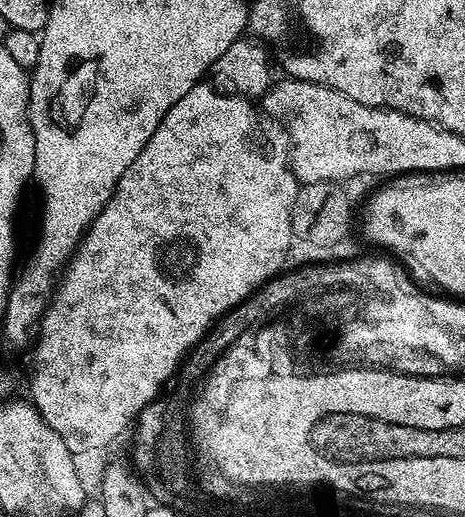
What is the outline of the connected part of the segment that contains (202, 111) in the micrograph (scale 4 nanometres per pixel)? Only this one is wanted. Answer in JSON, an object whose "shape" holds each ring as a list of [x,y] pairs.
{"shape":[[[210,84],[194,86],[188,96],[182,97],[179,102],[172,104],[172,108],[168,108],[156,132],[152,132],[152,140],[144,144],[140,156],[136,156],[128,172],[120,176],[108,204],[104,204],[101,212],[94,217],[57,279],[32,342],[34,355],[30,358],[28,398],[48,428],[52,428],[52,432],[56,432],[56,436],[68,444],[75,456],[94,454],[97,450],[112,445],[125,430],[127,433],[140,411],[162,393],[167,383],[175,377],[174,369],[183,365],[186,355],[206,335],[215,321],[234,307],[245,303],[260,282],[272,277],[285,264],[286,257],[290,254],[290,241],[296,238],[292,230],[292,204],[296,204],[300,183],[288,161],[285,141],[282,143],[278,138],[270,138],[263,146],[258,143],[258,118],[260,119],[259,111],[251,99],[235,94],[221,94]]]}

